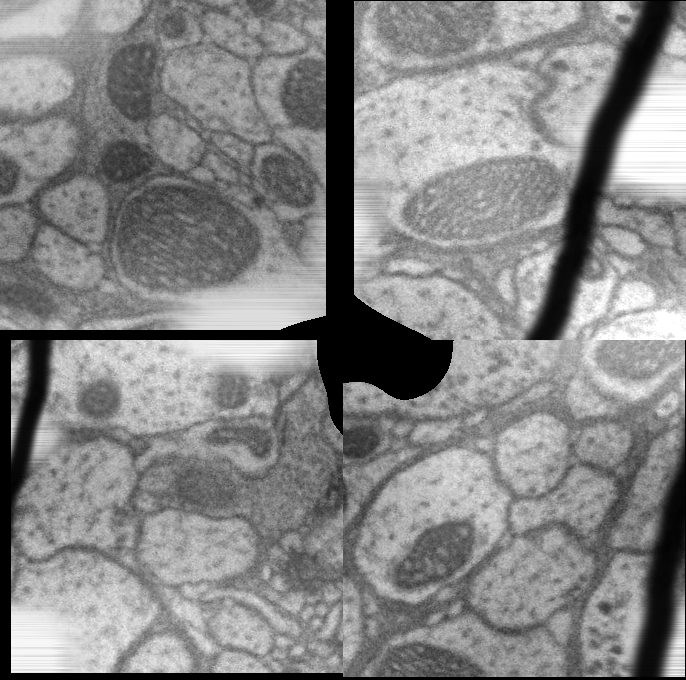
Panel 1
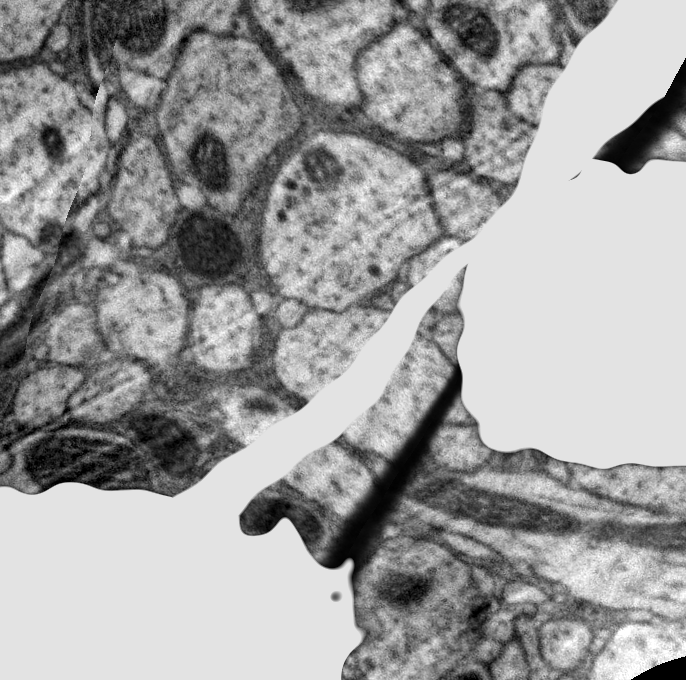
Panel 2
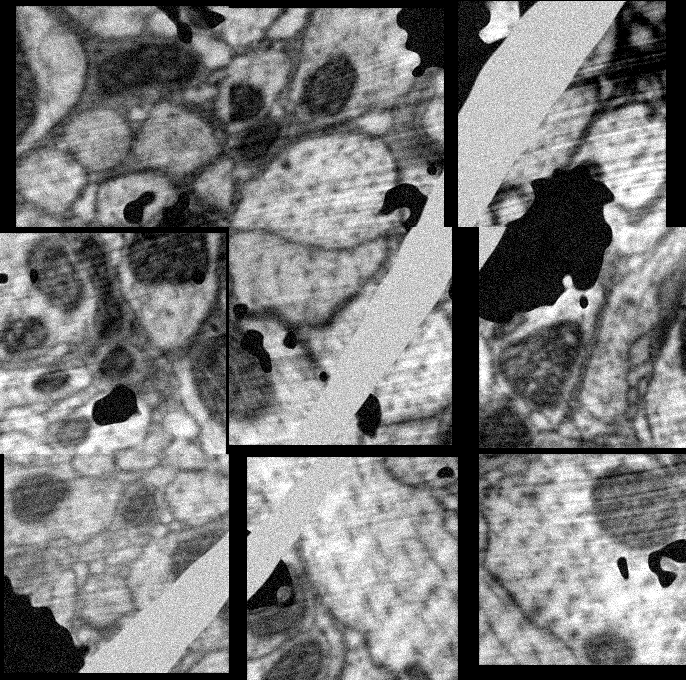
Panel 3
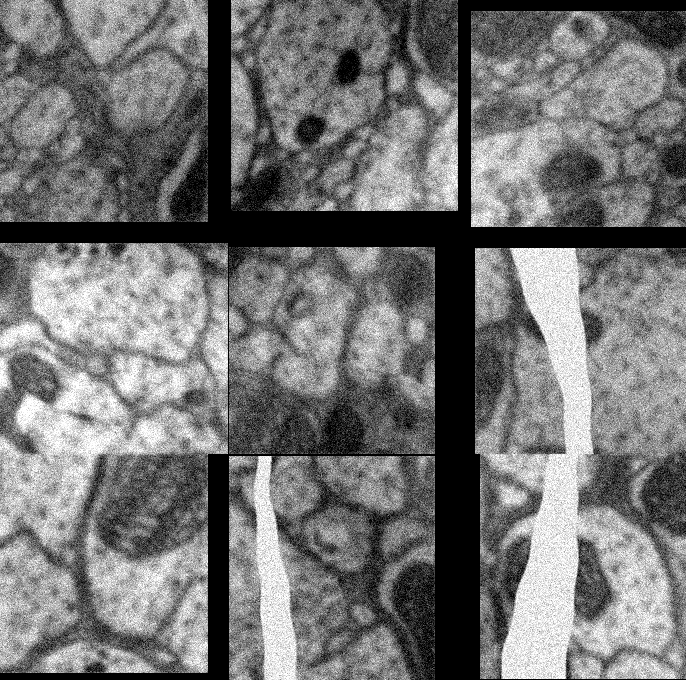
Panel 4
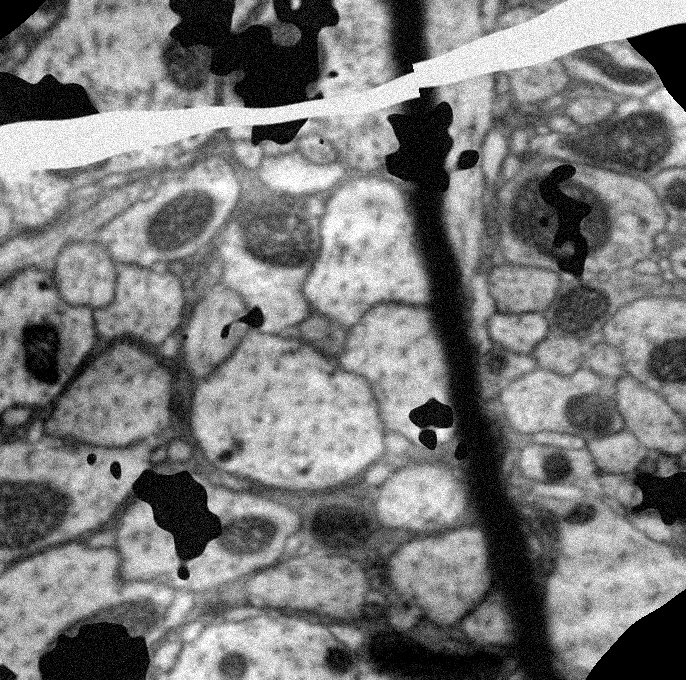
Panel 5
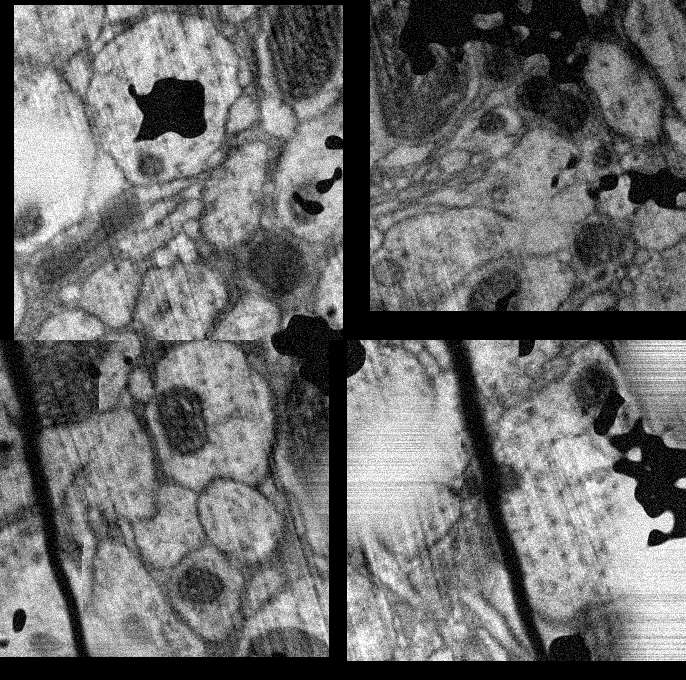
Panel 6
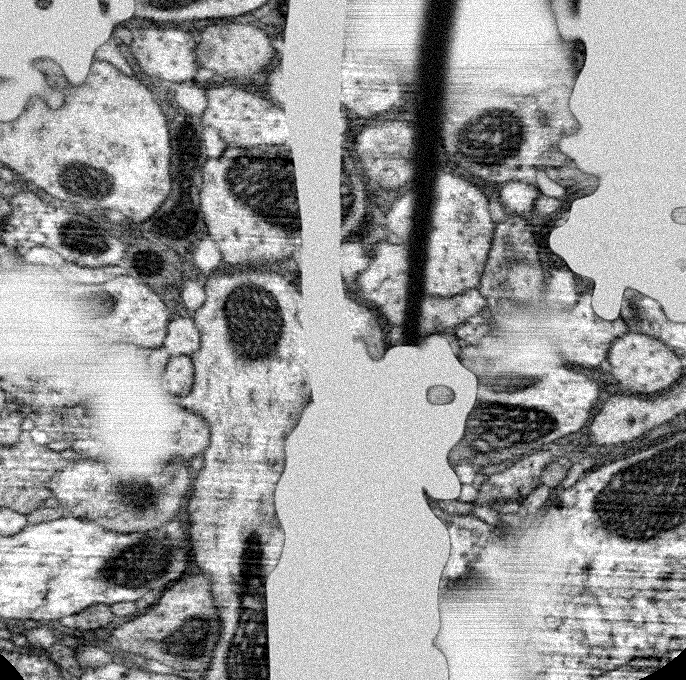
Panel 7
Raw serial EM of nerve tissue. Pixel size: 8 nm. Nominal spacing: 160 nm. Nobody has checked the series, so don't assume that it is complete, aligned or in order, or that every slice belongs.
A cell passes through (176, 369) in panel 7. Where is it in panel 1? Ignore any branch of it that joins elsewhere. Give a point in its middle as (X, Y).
(239, 668)

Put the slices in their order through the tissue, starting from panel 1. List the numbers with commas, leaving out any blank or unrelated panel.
1, 4, 6, 2, 5, 3, 7

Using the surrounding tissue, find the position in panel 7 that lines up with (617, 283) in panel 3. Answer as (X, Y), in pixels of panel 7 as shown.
(593, 416)

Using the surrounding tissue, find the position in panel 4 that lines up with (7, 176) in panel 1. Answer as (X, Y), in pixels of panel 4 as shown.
(306, 323)

